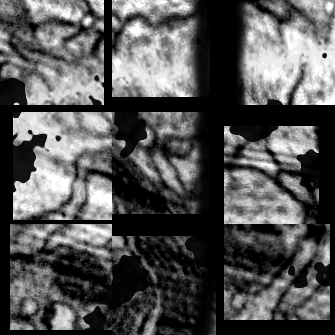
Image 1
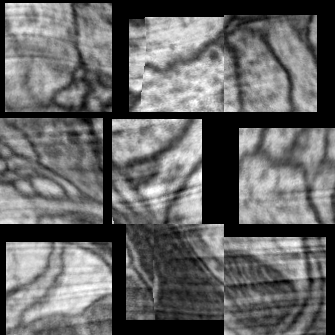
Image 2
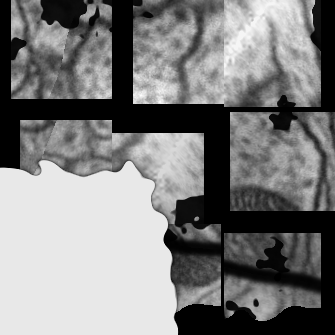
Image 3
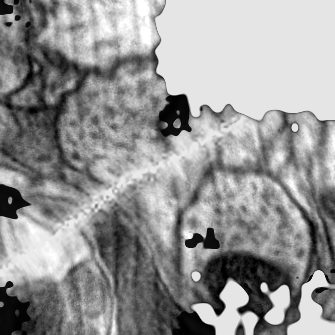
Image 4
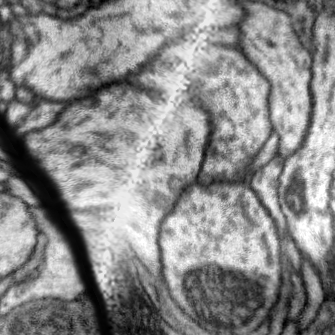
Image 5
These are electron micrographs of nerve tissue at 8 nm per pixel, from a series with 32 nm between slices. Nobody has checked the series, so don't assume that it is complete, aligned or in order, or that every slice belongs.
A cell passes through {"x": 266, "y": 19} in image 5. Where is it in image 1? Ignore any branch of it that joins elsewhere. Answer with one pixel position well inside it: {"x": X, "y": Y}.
{"x": 292, "y": 136}

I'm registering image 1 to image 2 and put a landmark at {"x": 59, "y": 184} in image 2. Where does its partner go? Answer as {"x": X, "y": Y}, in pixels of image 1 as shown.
{"x": 108, "y": 120}

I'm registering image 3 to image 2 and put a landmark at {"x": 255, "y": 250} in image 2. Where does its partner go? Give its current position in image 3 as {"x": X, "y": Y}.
{"x": 266, "y": 182}

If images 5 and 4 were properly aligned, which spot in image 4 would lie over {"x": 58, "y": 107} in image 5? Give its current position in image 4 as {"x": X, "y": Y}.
{"x": 83, "y": 73}

